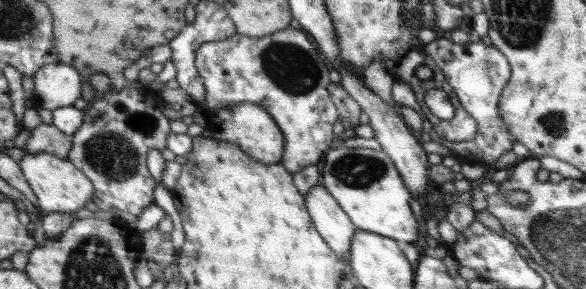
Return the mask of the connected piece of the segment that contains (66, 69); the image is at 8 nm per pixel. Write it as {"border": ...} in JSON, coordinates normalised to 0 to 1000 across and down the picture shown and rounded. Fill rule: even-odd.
{"border":[[[104,211],[75,228],[55,263],[55,284],[58,284],[56,325],[68,353],[65,370],[87,384],[106,374],[109,360],[119,360],[119,353],[133,346],[137,311],[142,311],[147,298],[143,266],[130,232],[119,228],[116,218],[109,221]]]}

